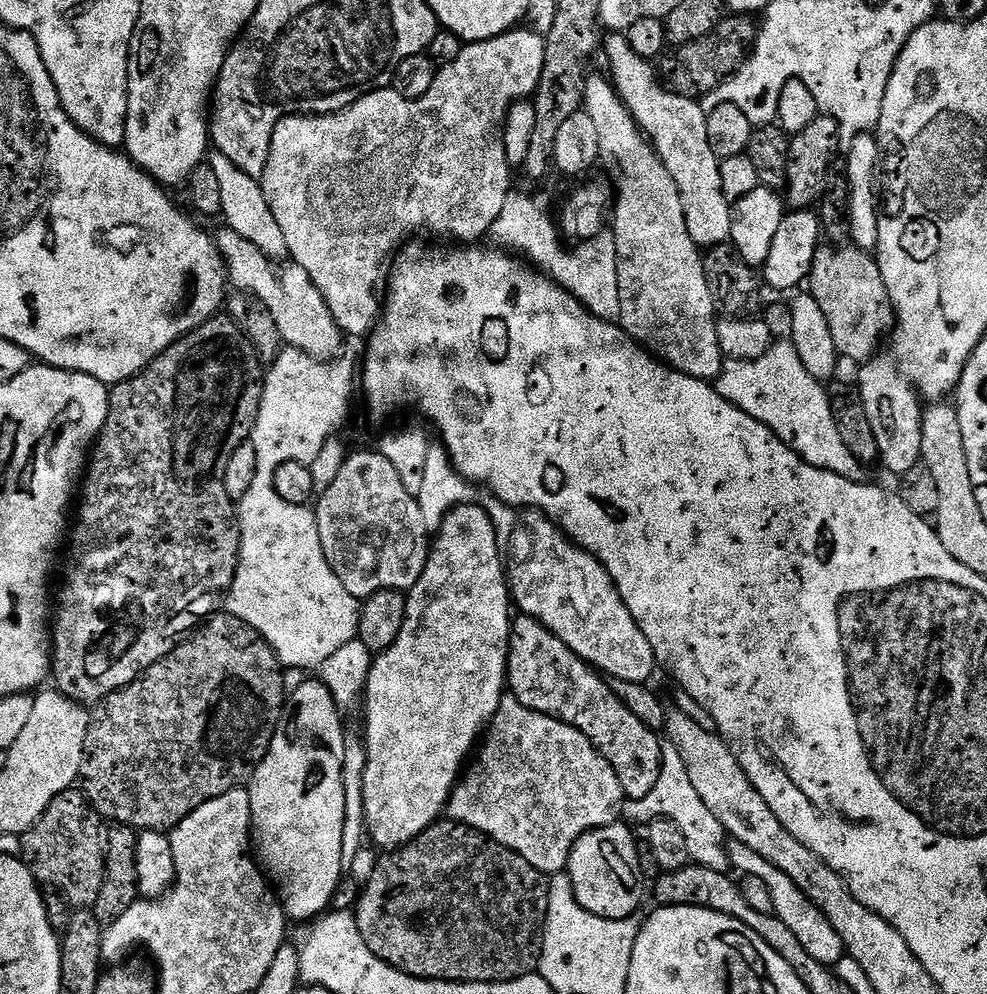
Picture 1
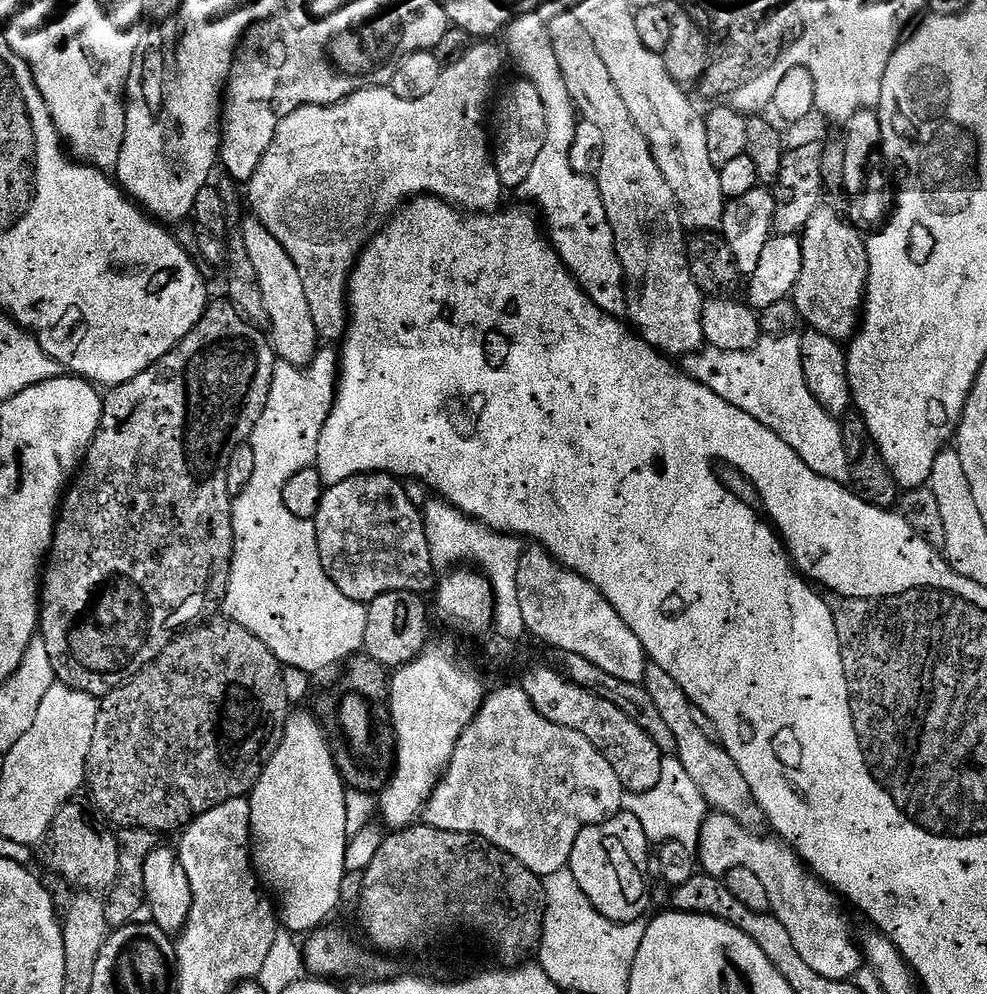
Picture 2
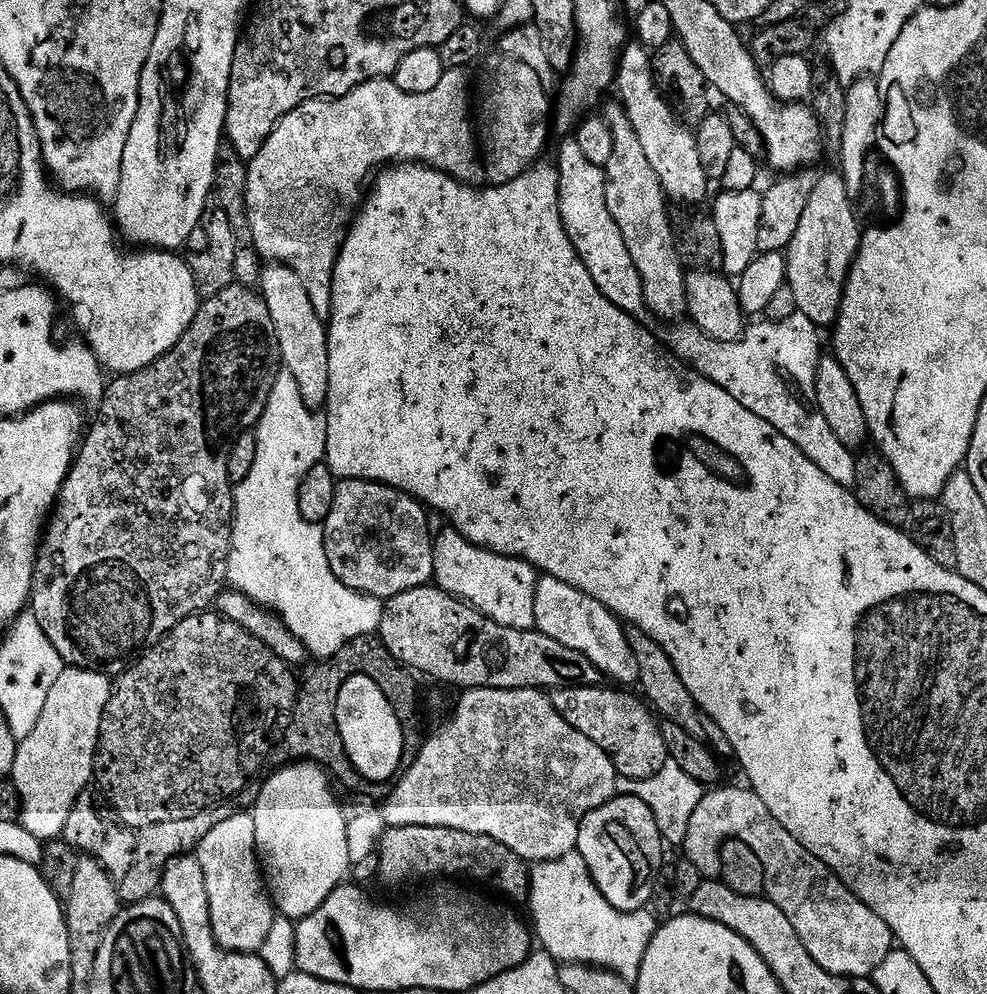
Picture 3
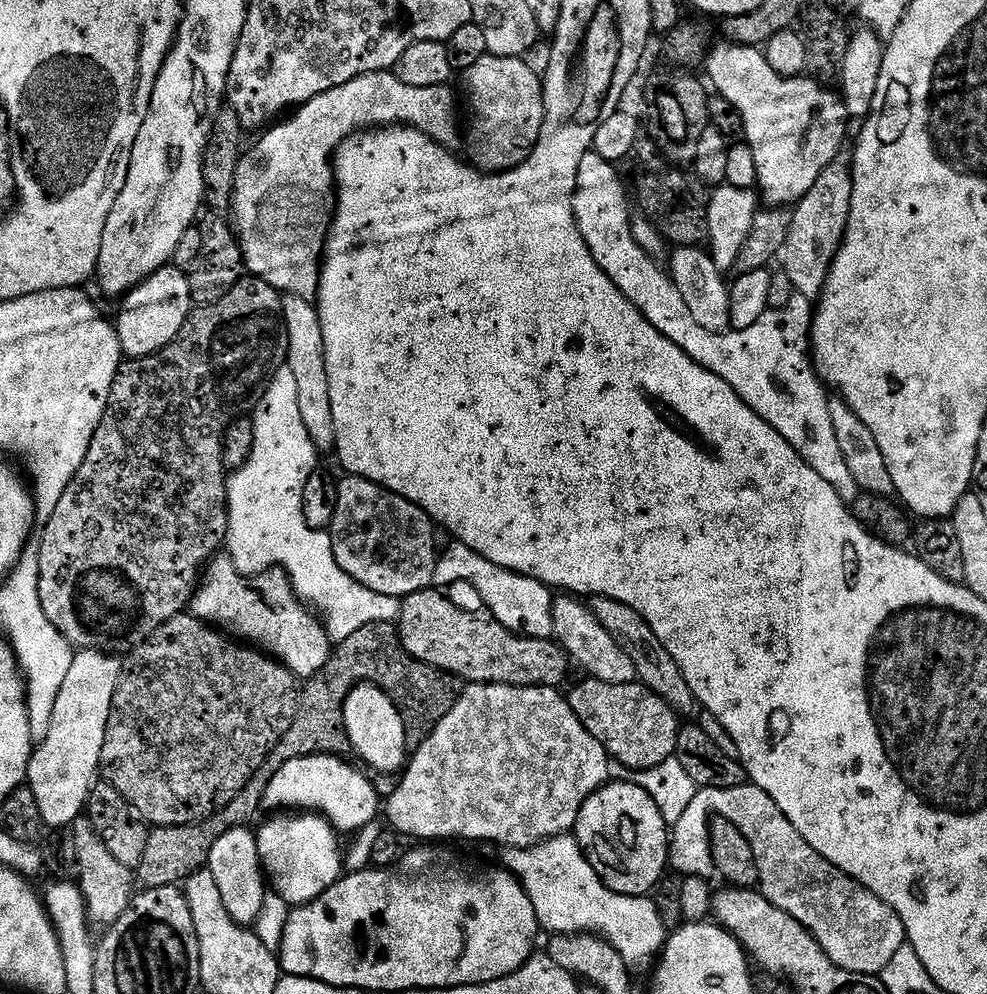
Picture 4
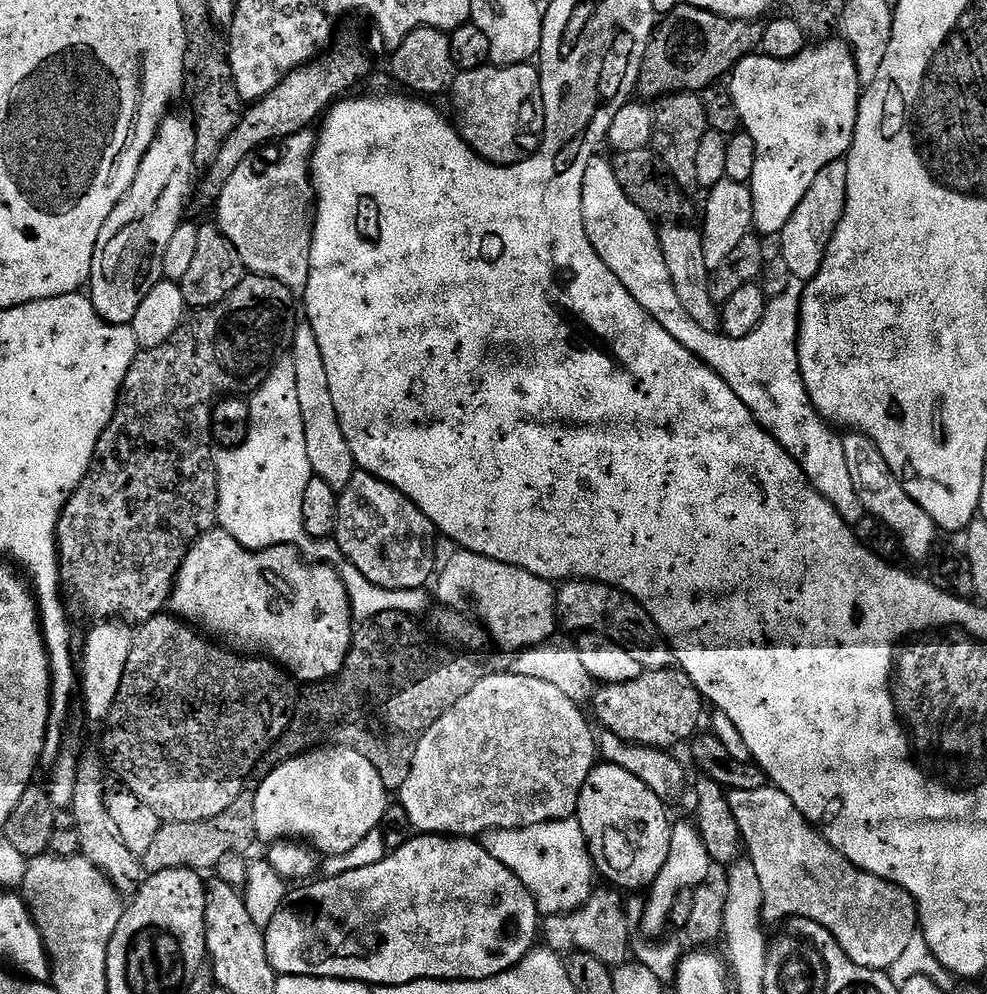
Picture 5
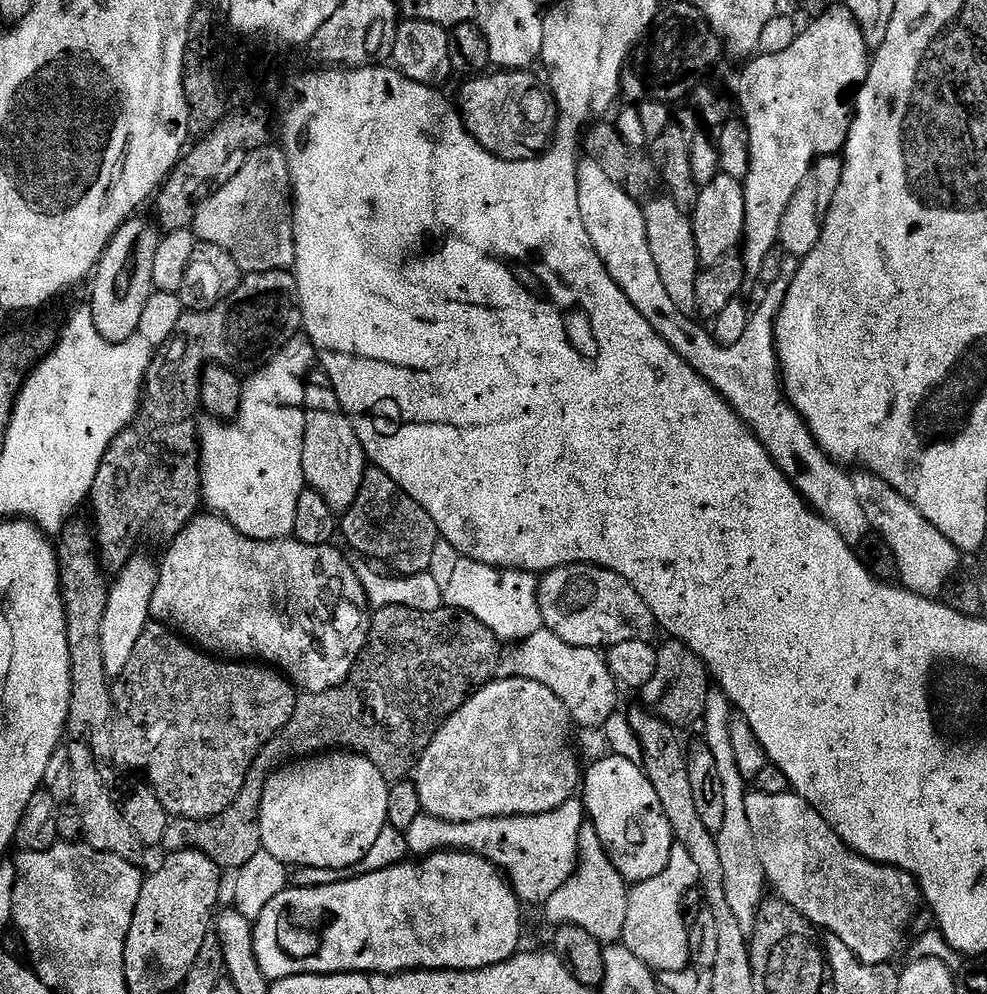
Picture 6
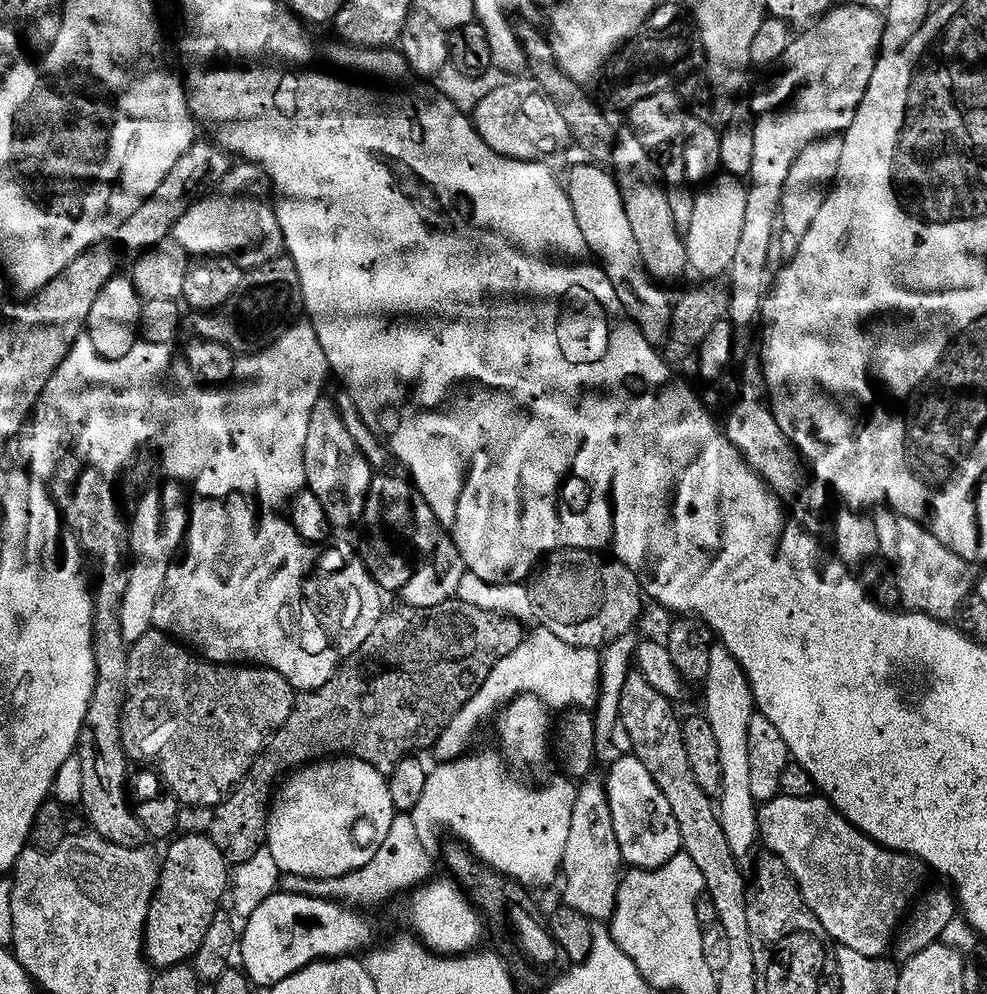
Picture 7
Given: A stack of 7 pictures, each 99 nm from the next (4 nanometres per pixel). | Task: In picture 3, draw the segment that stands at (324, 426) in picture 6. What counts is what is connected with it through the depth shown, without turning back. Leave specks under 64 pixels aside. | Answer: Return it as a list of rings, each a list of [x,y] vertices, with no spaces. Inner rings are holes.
[[[272,262],[261,271],[258,291],[270,310],[270,318],[274,318],[283,367],[294,378],[294,382],[298,382],[298,390],[306,406],[313,410],[323,409],[328,403],[330,390],[328,330],[325,321],[318,318],[310,302],[310,294],[306,286],[302,286],[302,278],[298,278],[298,274],[285,264]]]

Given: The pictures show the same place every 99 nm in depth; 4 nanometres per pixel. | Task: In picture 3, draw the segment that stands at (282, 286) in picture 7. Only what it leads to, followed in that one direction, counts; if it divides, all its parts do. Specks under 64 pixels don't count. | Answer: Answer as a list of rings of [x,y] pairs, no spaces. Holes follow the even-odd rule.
[[[233,282],[226,290],[222,290],[222,294],[214,294],[207,297],[201,303],[200,309],[196,311],[194,322],[190,322],[190,326],[186,330],[186,334],[182,334],[182,338],[172,347],[166,354],[162,354],[150,366],[146,366],[137,372],[126,372],[115,377],[116,380],[107,385],[104,389],[104,396],[98,401],[100,408],[96,412],[96,421],[83,433],[82,443],[79,445],[78,451],[72,461],[72,469],[68,471],[68,477],[64,479],[64,485],[60,491],[60,496],[56,500],[56,506],[50,513],[50,519],[42,533],[40,541],[40,550],[36,553],[36,565],[34,566],[34,574],[32,575],[32,595],[30,597],[30,611],[34,614],[34,618],[38,618],[38,626],[42,626],[42,630],[46,633],[46,638],[50,638],[50,643],[54,645],[54,650],[58,650],[58,654],[64,659],[65,665],[74,668],[91,668],[94,672],[102,672],[109,677],[115,678],[122,672],[127,672],[149,648],[152,648],[162,637],[170,630],[174,630],[174,626],[178,626],[178,622],[182,622],[187,616],[194,616],[198,612],[211,609],[216,603],[216,599],[220,597],[220,593],[225,591],[226,581],[228,579],[228,555],[232,549],[232,521],[234,519],[234,486],[228,480],[228,450],[230,445],[235,441],[237,436],[243,432],[251,432],[259,424],[262,414],[266,410],[266,402],[270,398],[270,390],[274,386],[277,376],[282,371],[282,361],[280,358],[280,347],[278,346],[278,338],[274,330],[274,318],[270,318],[270,310],[266,306],[264,297],[260,295],[256,288],[247,288],[245,284],[237,284]]]

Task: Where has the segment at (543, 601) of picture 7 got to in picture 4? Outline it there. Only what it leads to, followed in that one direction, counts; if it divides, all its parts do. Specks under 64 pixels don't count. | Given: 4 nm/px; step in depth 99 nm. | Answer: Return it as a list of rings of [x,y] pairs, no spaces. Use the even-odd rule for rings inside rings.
[[[601,596],[591,601],[590,607],[598,622],[606,626],[606,630],[616,639],[618,646],[622,646],[622,650],[626,650],[629,658],[636,663],[636,680],[639,683],[645,684],[654,694],[661,696],[677,714],[685,714],[684,712],[697,707],[696,695],[692,693],[686,678],[680,672],[678,662],[670,658],[670,650],[666,650],[666,646],[658,642],[654,630],[648,625],[646,618],[638,614],[638,610],[630,610],[630,606],[622,606],[622,602],[614,602]]]

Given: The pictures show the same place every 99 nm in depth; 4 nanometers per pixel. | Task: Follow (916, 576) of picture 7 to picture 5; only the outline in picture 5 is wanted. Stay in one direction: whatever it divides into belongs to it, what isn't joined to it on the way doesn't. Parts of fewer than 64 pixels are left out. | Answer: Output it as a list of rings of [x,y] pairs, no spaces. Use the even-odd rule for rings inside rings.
[[[853,431],[843,437],[842,450],[846,450],[846,466],[850,469],[854,491],[858,493],[865,513],[881,520],[896,535],[903,555],[908,555],[912,560],[927,561],[937,547],[936,524],[930,514],[926,514],[926,510],[922,510],[922,506],[918,506],[918,502],[914,502],[914,498],[906,494],[902,482],[894,478],[894,470],[890,470],[890,466],[886,466],[886,458],[882,458],[882,450],[878,450],[878,446],[874,446],[874,442],[866,434]]]

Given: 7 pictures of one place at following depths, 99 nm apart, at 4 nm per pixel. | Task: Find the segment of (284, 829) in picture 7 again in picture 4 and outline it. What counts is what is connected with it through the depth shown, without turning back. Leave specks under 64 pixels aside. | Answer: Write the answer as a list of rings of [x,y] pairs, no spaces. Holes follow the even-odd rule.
[[[317,755],[294,758],[286,762],[270,786],[266,786],[264,808],[272,810],[303,810],[308,814],[324,817],[337,833],[355,834],[367,824],[377,819],[376,811],[381,811],[382,799],[368,776],[364,777],[352,764],[339,760],[339,755]]]

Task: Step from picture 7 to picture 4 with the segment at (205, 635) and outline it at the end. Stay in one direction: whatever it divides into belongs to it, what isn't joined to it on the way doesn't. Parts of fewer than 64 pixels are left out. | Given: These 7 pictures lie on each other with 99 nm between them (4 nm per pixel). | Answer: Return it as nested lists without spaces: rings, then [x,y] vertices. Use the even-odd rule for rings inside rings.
[[[217,554],[208,561],[198,587],[192,593],[190,612],[205,624],[212,625],[229,637],[247,642],[259,651],[279,660],[297,678],[307,678],[316,674],[326,666],[327,660],[334,651],[333,641],[328,639],[328,631],[324,629],[317,613],[292,591],[288,575],[281,568],[259,572],[257,576],[243,576],[227,554]]]

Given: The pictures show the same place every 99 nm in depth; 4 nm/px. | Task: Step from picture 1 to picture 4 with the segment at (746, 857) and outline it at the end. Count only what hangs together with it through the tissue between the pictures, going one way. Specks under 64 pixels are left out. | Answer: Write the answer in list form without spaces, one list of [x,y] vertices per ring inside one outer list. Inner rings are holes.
[[[745,782],[737,788],[701,788],[696,791],[690,806],[686,806],[682,813],[682,818],[678,818],[678,822],[670,828],[668,862],[671,871],[680,872],[681,877],[709,875],[712,855],[708,845],[708,822],[714,816],[734,822],[734,826],[738,826],[738,830],[746,834],[746,842],[750,842],[754,858],[758,862],[758,870],[762,874],[764,895],[772,901],[775,908],[786,910],[790,918],[806,926],[806,930],[816,939],[818,946],[822,946],[826,958],[830,958],[834,966],[863,976],[883,973],[886,962],[890,962],[890,958],[894,958],[894,954],[898,954],[898,950],[906,942],[902,918],[898,918],[896,911],[884,904],[882,898],[870,894],[866,886],[854,882],[849,876],[842,874],[842,870],[826,862],[826,858],[822,858],[822,854],[818,854],[818,850],[814,850],[814,846],[810,846],[810,842],[806,842],[806,838],[802,838],[802,834],[798,834],[794,826],[790,826],[790,818],[786,818],[786,814],[782,814],[782,810],[774,806],[774,798],[770,798],[770,794],[751,782]]]

